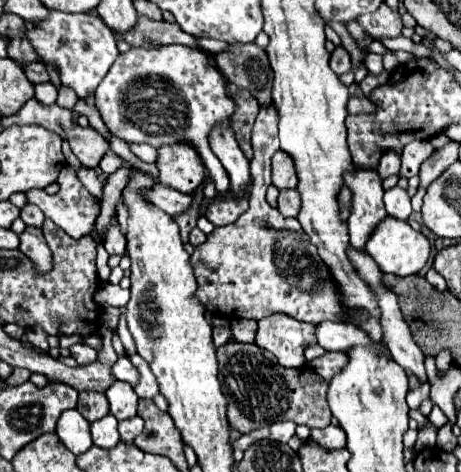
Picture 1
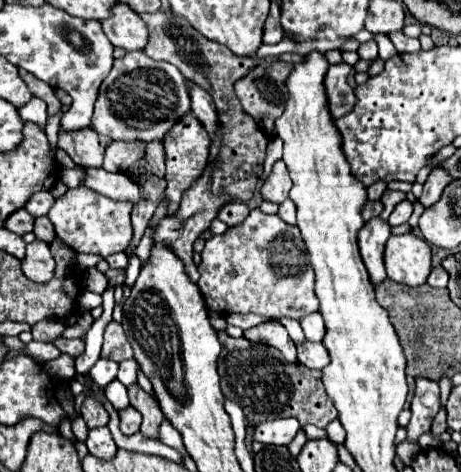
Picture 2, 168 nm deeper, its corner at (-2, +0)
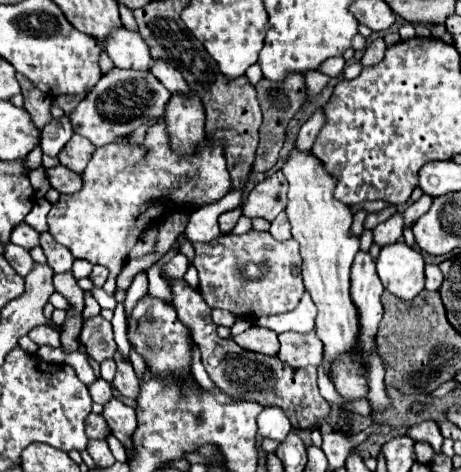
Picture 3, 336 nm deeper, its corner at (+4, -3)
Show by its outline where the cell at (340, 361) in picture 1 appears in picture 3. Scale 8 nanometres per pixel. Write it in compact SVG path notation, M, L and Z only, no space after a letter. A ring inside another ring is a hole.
M284 332L278 336L280 352L278 358L292 368L304 366L320 366L322 364L322 340L316 332L298 334L298 332Z

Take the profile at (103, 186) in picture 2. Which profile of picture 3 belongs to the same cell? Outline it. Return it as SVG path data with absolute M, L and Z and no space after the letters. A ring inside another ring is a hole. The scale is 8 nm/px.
M62 164L46 170L48 178L50 178L50 184L52 188L56 188L58 192L62 194L72 194L72 192L78 192L82 186L84 186L84 180L80 174L64 168Z

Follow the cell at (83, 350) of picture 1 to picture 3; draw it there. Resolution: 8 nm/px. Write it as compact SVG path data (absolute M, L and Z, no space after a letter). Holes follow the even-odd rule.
M38 326L38 328L30 330L28 336L38 346L50 346L50 348L60 346L60 332L56 328L52 328L52 326Z

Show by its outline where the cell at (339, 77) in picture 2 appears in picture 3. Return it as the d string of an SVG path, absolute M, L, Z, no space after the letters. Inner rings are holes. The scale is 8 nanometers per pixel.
M318 108L318 110L314 110L312 116L302 124L302 128L300 128L300 132L298 132L298 138L296 138L296 146L298 146L300 150L310 150L310 148L312 148L312 144L314 144L318 132L320 132L320 128L324 126L324 120L326 120L324 108Z

